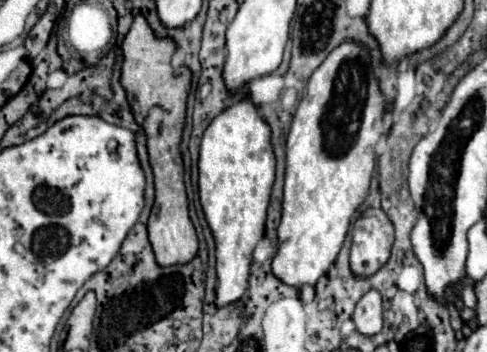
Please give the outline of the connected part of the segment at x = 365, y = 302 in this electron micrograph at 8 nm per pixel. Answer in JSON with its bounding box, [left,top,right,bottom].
[352,289,382,335]

